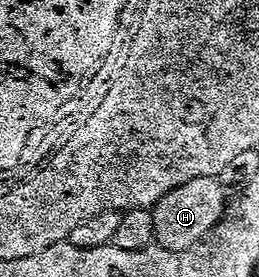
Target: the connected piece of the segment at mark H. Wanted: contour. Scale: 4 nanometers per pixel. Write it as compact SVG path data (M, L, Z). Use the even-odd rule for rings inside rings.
M218 177L193 179L193 183L185 183L185 187L177 187L177 191L169 191L165 199L161 199L153 207L155 214L155 241L158 248L168 249L176 255L189 251L189 247L197 247L217 227L217 223L227 211L229 198L221 187Z

